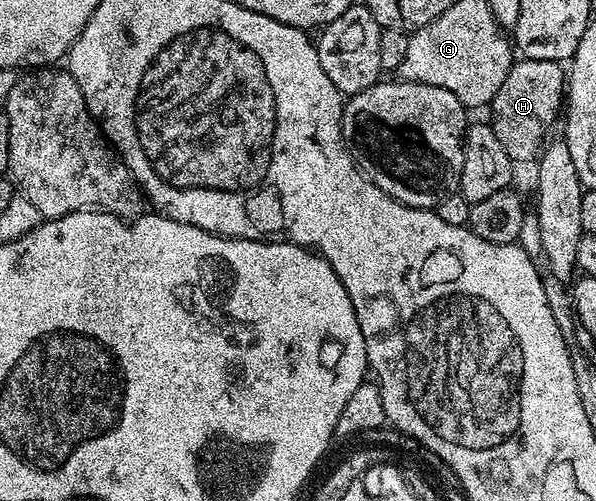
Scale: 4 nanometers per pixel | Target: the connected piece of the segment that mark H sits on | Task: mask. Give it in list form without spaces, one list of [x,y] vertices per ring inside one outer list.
[[[523,57],[512,64],[509,75],[505,75],[505,83],[501,83],[501,91],[497,91],[489,106],[491,129],[497,139],[501,139],[501,147],[505,147],[512,162],[534,162],[542,154],[552,136],[555,120],[558,117],[560,120],[566,83],[567,73],[560,62]]]

